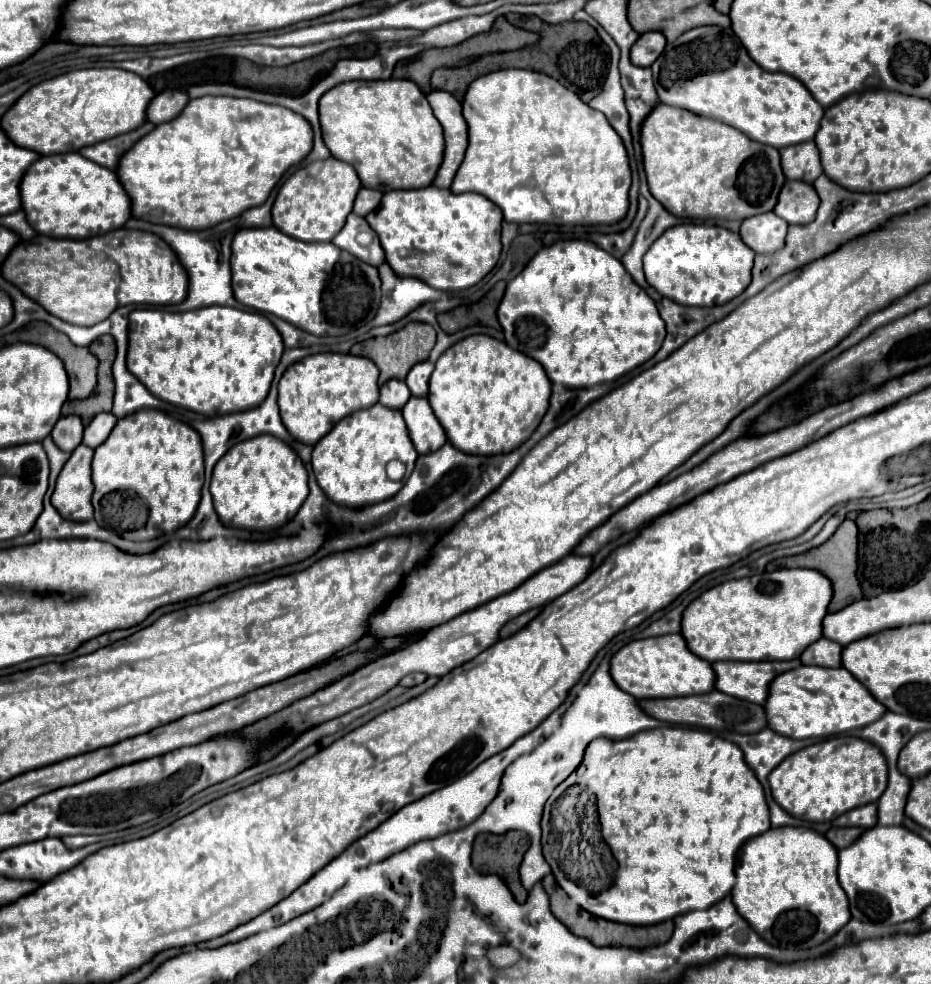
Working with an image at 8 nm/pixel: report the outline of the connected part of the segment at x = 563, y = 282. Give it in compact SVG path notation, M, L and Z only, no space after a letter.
M558 241L542 249L528 267L508 283L498 307L498 321L506 343L536 359L554 385L588 389L610 383L646 363L660 349L666 329L656 303L628 277L624 265L590 241Z

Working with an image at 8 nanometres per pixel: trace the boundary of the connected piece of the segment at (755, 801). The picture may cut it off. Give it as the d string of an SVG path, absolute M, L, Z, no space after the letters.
M665 725L622 741L596 739L586 747L580 767L556 787L554 797L562 793L562 787L574 783L594 791L600 807L602 837L618 861L618 871L614 885L596 895L560 875L558 883L578 907L606 921L656 925L688 911L708 909L730 893L738 849L748 839L770 829L764 789L744 761L742 751L708 731Z

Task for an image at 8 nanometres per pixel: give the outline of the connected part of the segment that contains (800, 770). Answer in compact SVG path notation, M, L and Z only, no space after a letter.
M834 737L822 743L804 747L800 753L786 757L768 777L774 801L792 817L810 821L810 823L832 821L850 809L878 801L878 797L886 789L886 781L888 781L888 769L886 769L886 759L880 753L880 749L856 737Z

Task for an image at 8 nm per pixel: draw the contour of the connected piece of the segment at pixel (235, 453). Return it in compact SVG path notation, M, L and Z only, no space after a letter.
M252 437L252 441L242 441L234 445L214 467L210 493L214 501L214 511L222 525L246 531L274 531L286 525L302 507L308 497L308 475L302 459L276 437Z

